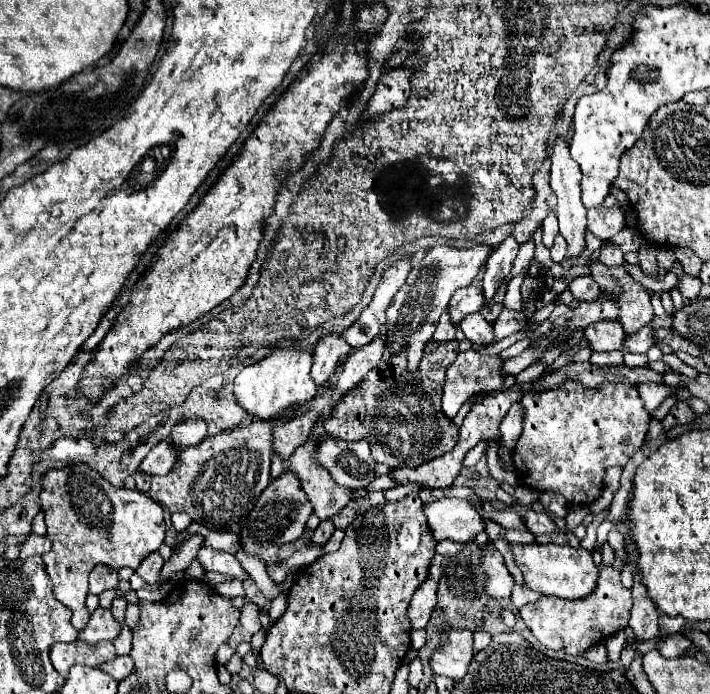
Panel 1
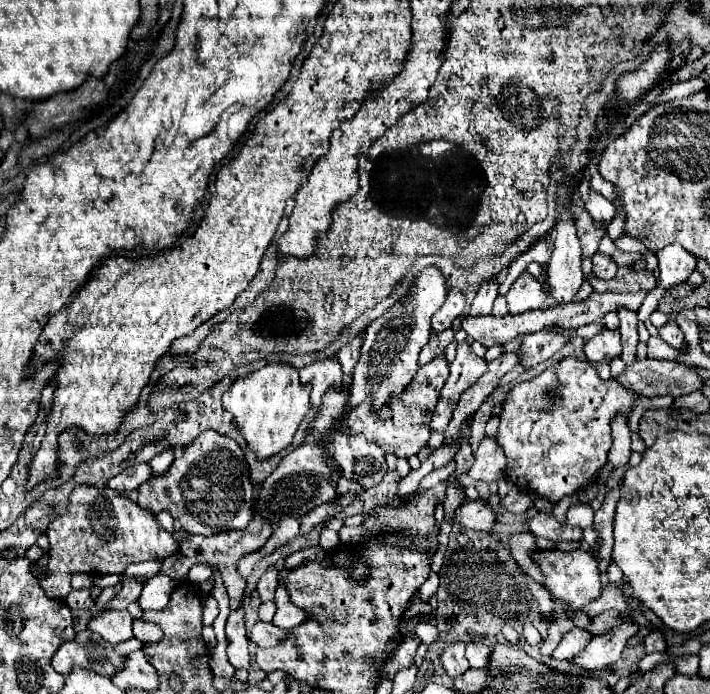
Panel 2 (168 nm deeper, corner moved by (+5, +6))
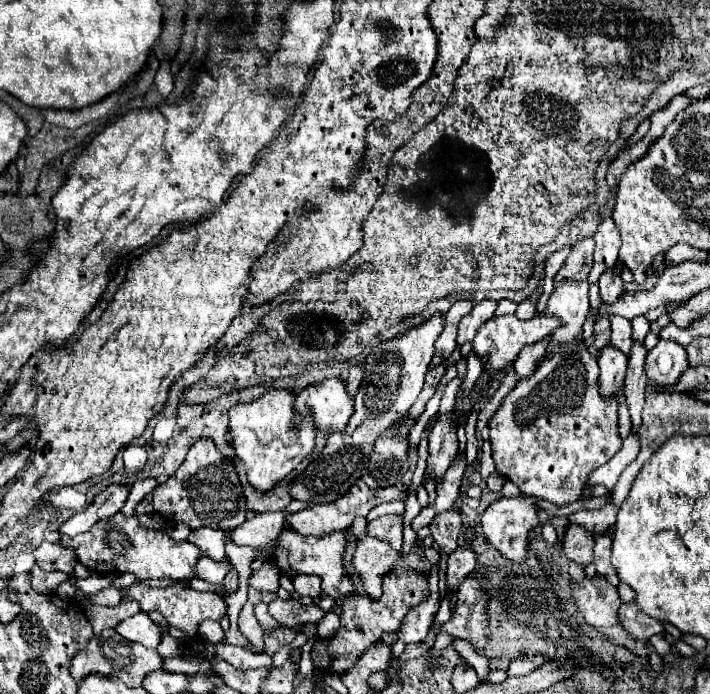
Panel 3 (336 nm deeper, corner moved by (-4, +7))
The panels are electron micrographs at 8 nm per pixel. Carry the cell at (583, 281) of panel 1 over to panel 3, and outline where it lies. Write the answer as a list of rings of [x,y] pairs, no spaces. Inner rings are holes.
[[[611,316],[611,339],[610,344],[616,346],[618,350],[622,350],[624,354],[630,352],[632,346],[632,324],[628,320],[624,320],[622,316]]]

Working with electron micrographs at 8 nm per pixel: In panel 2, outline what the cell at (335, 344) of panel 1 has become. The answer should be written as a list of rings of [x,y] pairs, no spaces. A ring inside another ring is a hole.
[[[335,357],[303,367],[299,371],[299,377],[303,385],[311,385],[311,403],[315,407],[321,407],[321,399],[327,393],[327,389],[341,389],[343,385],[343,371],[339,369]]]

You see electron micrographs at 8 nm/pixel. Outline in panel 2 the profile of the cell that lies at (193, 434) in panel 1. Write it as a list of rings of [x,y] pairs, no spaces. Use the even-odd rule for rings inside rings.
[[[167,449],[167,451],[163,451],[163,453],[159,453],[157,457],[153,457],[151,461],[149,461],[149,465],[151,465],[151,477],[157,477],[157,475],[163,475],[169,467],[171,467],[171,463],[173,463],[173,459],[175,459],[175,451],[173,449]]]

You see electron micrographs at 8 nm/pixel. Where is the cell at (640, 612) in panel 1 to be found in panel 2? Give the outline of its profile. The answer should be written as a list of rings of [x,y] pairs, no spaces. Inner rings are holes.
[[[625,621],[623,625],[611,629],[611,633],[593,637],[589,645],[575,659],[571,659],[571,663],[575,663],[585,671],[597,671],[597,669],[609,667],[615,661],[619,661],[627,639],[635,633],[637,633],[637,625]]]

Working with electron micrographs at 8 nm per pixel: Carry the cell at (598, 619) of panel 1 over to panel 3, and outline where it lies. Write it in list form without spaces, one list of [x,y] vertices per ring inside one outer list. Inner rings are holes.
[[[536,654],[532,659],[517,659],[510,662],[508,667],[508,676],[520,676],[526,675],[529,672],[535,670],[538,666],[544,663],[544,658],[542,654]]]

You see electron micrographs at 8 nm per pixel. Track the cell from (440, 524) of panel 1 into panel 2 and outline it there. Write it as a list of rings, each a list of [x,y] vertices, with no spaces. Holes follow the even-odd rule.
[[[483,499],[459,505],[453,517],[453,523],[459,523],[463,529],[477,529],[477,531],[493,531],[493,525],[497,523],[497,513],[491,509],[489,503]]]

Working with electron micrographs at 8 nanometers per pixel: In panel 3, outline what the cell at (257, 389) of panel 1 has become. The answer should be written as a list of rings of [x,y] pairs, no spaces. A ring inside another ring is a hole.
[[[268,388],[264,396],[248,404],[236,404],[230,408],[230,432],[238,458],[246,466],[246,474],[252,486],[258,490],[274,488],[288,472],[292,472],[302,458],[312,452],[316,428],[312,428],[312,416],[308,420],[296,420],[294,410],[296,392],[288,388]]]

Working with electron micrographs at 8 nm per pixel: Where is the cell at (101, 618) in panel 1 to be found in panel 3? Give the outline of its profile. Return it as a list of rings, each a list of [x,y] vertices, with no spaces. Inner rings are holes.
[[[138,612],[138,614],[130,616],[128,620],[122,620],[114,630],[122,638],[126,638],[134,644],[142,644],[146,648],[156,648],[160,642],[158,626],[144,612]]]

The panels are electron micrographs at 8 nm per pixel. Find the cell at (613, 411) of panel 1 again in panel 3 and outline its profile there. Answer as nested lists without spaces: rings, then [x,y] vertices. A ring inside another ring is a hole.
[[[560,280],[554,286],[546,314],[558,316],[564,326],[552,332],[552,344],[548,348],[546,360],[538,366],[538,370],[530,378],[522,378],[488,420],[496,470],[504,478],[512,480],[522,490],[522,494],[544,498],[556,506],[576,502],[588,484],[588,476],[606,464],[622,446],[618,432],[618,402],[614,396],[600,396],[596,358],[578,338],[588,312],[588,280]]]

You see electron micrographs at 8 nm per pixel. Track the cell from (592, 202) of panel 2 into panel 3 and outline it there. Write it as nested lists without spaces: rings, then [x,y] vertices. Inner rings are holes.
[[[610,216],[602,218],[602,222],[594,234],[594,240],[596,240],[594,266],[592,266],[592,272],[588,274],[588,282],[598,282],[600,274],[618,262],[620,228],[616,228],[616,224]]]

